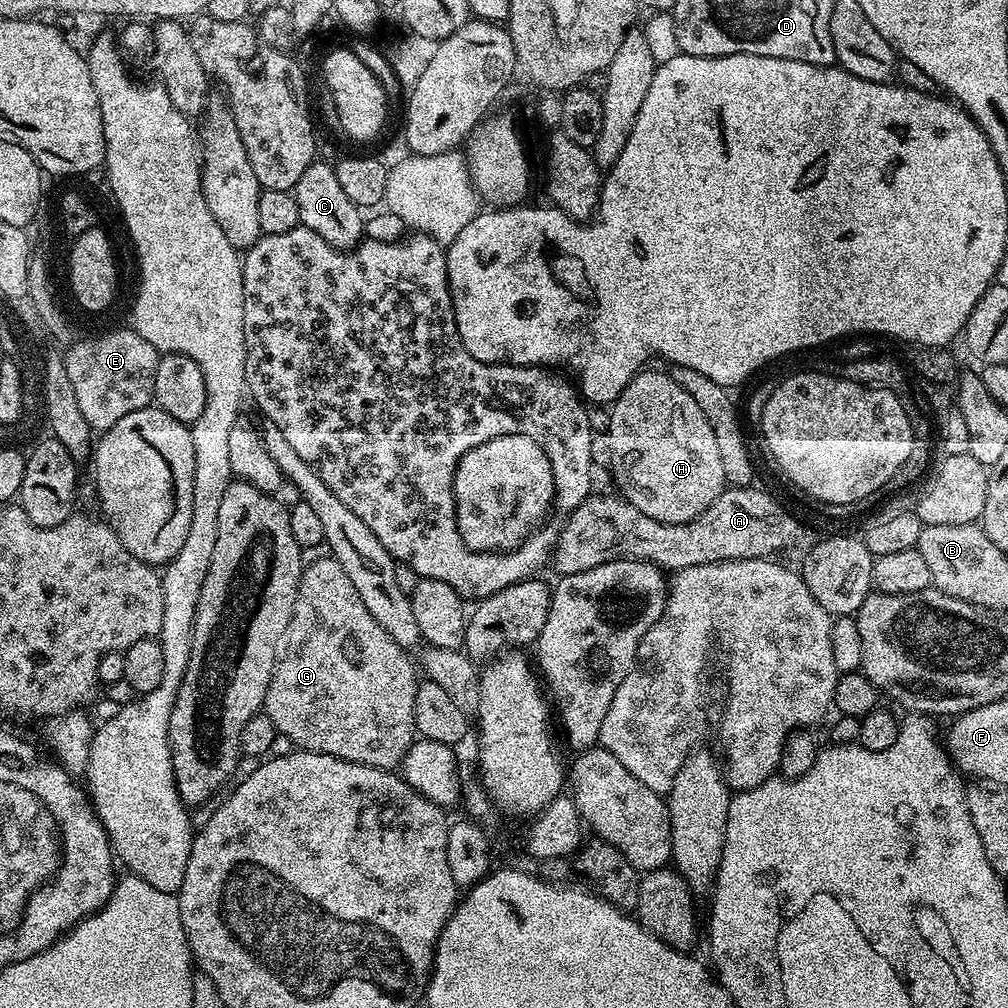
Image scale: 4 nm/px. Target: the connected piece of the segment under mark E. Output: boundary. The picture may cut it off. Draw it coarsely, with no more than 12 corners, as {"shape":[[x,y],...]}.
{"shape":[[131,327],[62,357],[97,433],[153,403],[161,353]]}

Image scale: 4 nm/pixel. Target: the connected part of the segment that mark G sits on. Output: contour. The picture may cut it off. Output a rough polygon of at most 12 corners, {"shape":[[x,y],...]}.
{"shape":[[338,561],[301,571],[263,715],[395,769],[418,668]]}

